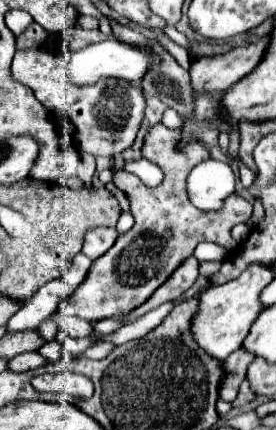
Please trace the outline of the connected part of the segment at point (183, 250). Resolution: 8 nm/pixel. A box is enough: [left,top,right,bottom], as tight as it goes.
[58,127,252,323]

